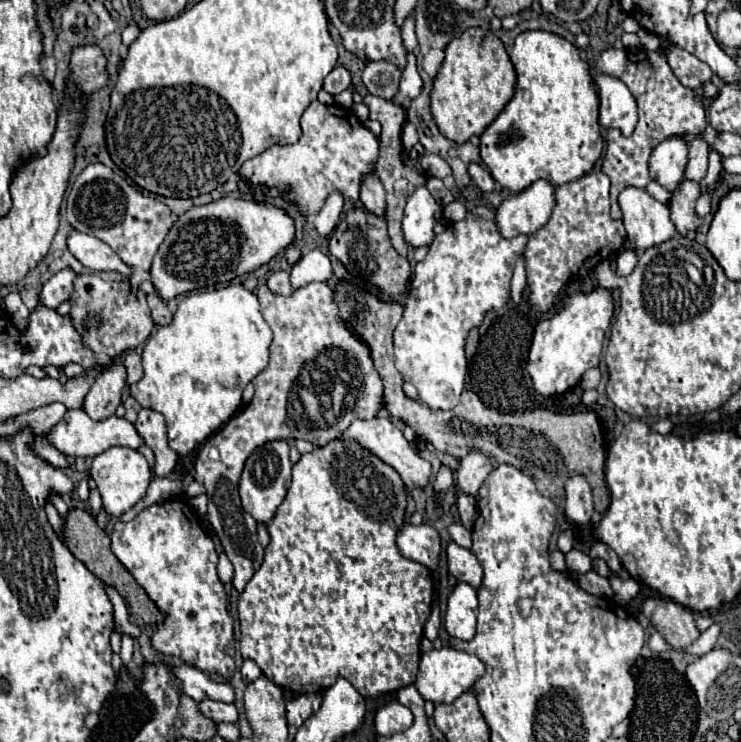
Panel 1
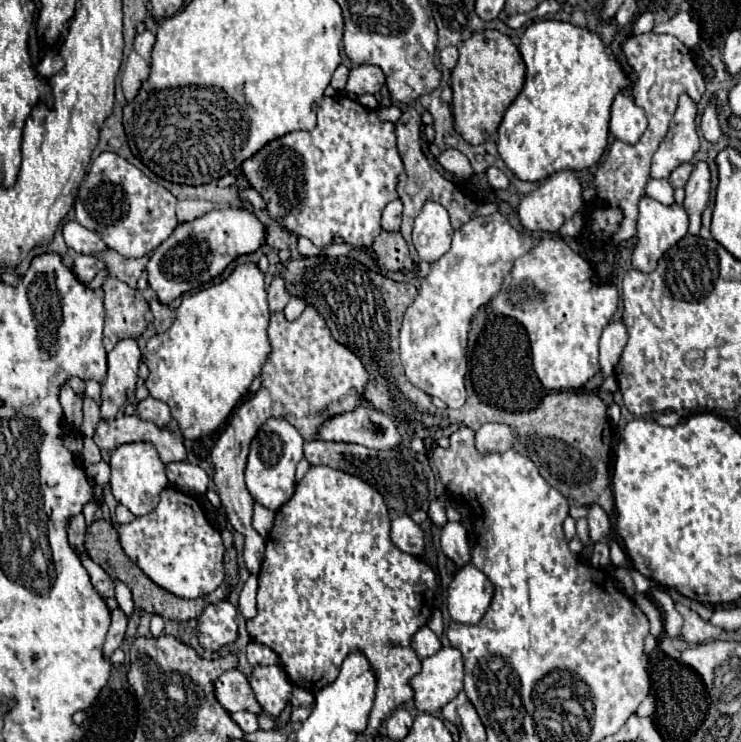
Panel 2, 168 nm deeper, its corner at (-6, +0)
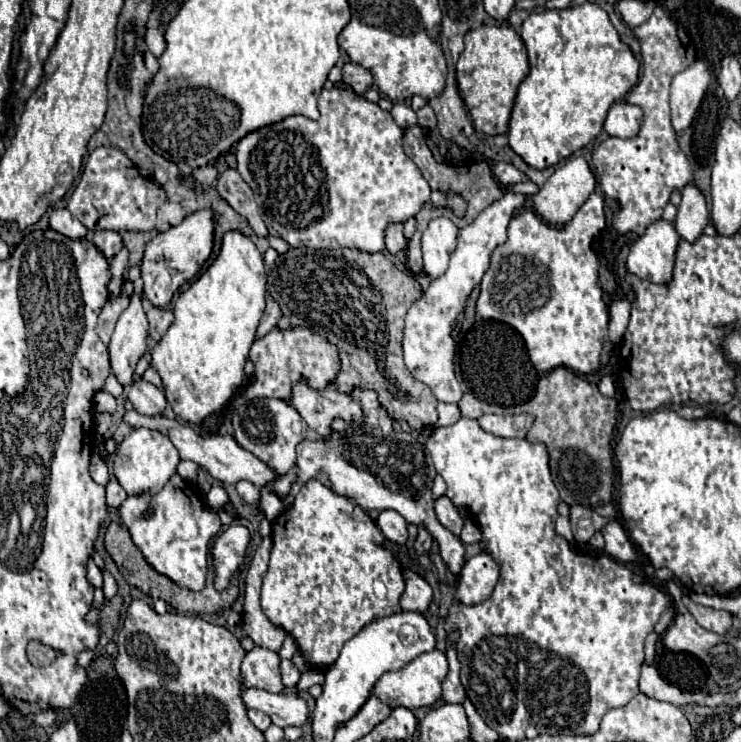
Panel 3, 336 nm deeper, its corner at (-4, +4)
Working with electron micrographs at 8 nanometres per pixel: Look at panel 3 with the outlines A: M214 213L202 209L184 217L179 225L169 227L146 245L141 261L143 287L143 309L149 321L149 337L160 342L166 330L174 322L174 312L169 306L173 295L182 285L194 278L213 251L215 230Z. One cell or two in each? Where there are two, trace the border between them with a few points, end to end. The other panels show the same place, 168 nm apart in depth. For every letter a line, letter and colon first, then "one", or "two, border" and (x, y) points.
A: two, border (143, 298), (159, 308), (167, 308)

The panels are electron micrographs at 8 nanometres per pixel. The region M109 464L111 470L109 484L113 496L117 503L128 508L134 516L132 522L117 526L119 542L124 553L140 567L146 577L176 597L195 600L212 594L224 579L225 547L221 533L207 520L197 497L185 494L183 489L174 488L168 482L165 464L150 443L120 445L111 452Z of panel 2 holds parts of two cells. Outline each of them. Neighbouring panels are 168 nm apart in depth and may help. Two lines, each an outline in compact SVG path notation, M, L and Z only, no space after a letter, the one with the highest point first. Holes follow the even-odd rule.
M147 442L126 443L110 454L111 476L109 484L117 503L128 508L134 517L147 515L160 502L161 492L171 483L165 473L165 464L160 460L155 447Z
M167 486L160 495L160 502L147 515L134 517L132 522L119 524L117 532L122 550L130 560L149 577L158 587L181 597L184 600L195 600L212 594L224 579L223 558L225 547L221 533L207 520L197 497L185 494L183 489Z

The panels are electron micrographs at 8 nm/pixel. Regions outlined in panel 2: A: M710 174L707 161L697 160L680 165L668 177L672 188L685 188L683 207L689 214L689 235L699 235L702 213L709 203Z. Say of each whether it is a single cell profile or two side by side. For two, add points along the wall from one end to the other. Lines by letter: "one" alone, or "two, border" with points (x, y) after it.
A: two, border (694, 162), (691, 173), (684, 185), (685, 187)

